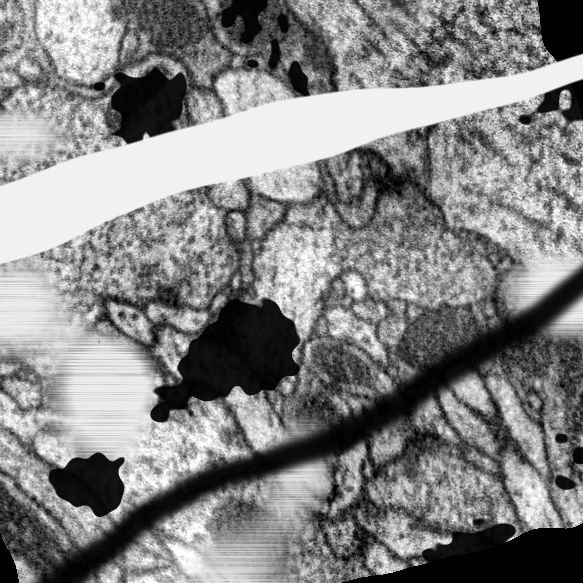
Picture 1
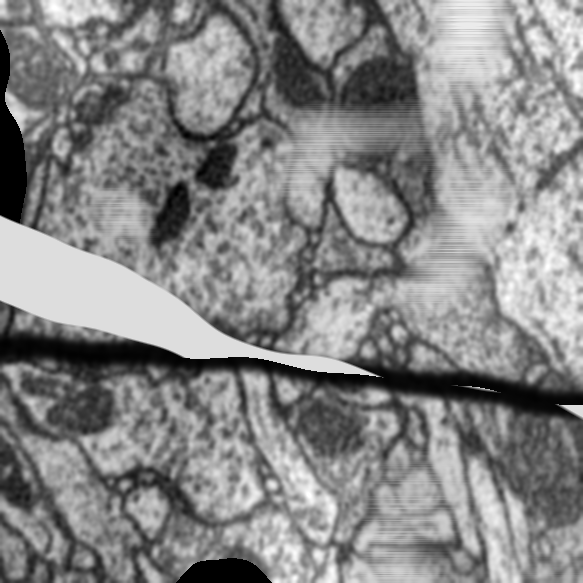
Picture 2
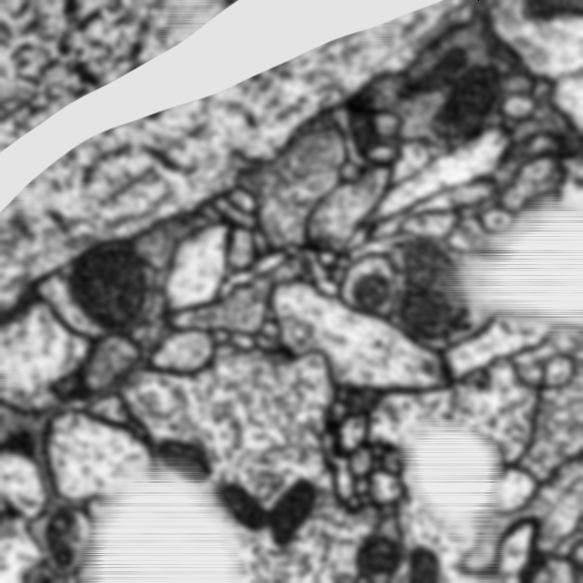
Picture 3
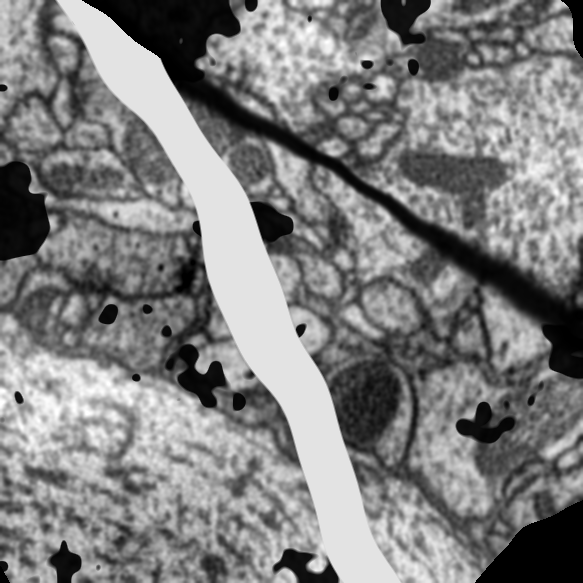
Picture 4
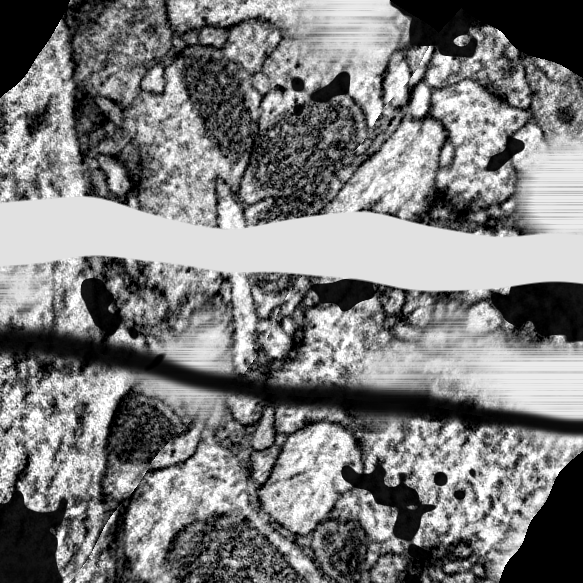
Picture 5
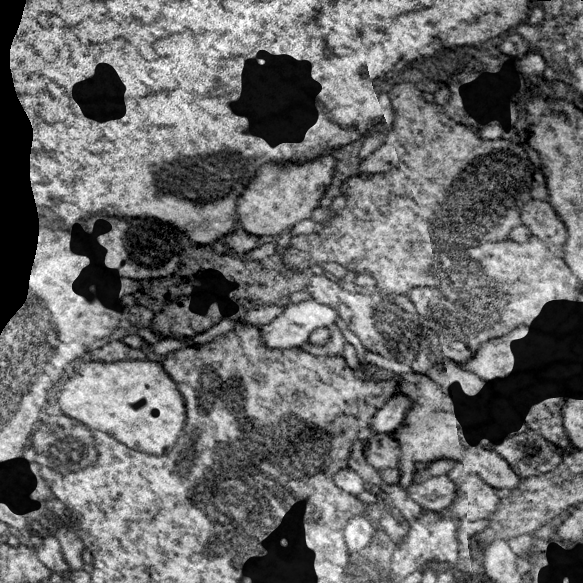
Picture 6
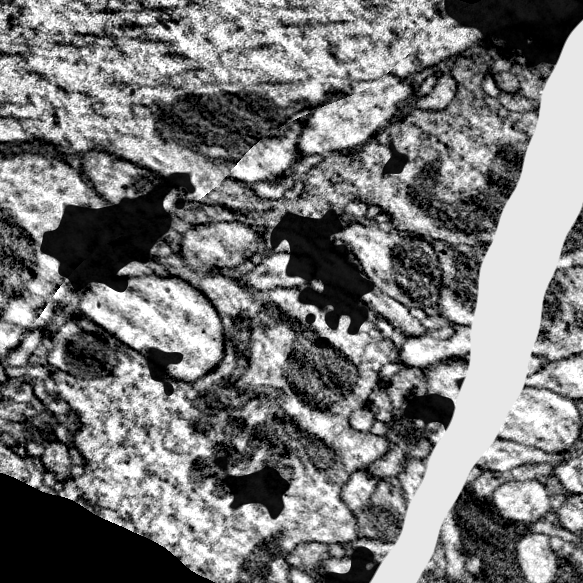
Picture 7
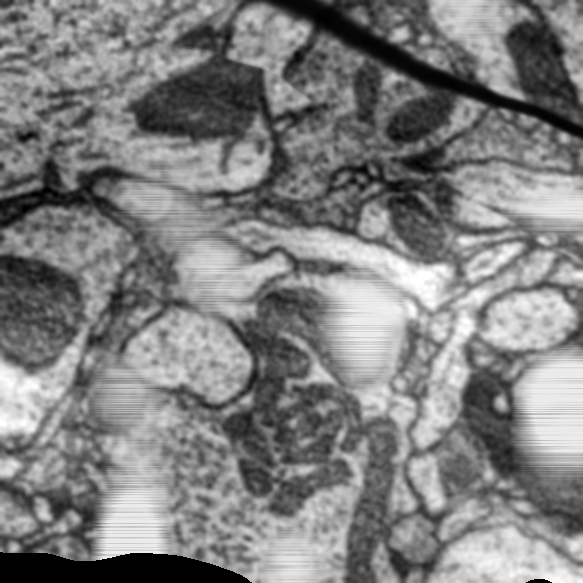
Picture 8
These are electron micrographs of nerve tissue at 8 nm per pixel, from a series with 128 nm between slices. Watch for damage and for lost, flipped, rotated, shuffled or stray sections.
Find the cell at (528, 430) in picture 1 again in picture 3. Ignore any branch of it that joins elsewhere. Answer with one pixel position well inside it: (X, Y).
(482, 155)

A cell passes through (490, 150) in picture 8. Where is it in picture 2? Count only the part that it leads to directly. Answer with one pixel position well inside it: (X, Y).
(318, 424)

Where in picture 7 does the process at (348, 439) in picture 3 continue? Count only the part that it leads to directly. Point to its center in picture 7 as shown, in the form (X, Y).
(455, 340)

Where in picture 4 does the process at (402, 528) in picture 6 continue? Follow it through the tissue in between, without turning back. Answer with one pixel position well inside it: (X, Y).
(351, 90)

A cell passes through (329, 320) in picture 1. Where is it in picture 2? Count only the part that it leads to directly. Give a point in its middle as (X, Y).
(443, 450)

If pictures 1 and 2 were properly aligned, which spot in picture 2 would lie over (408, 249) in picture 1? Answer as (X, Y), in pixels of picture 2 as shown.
(460, 312)

